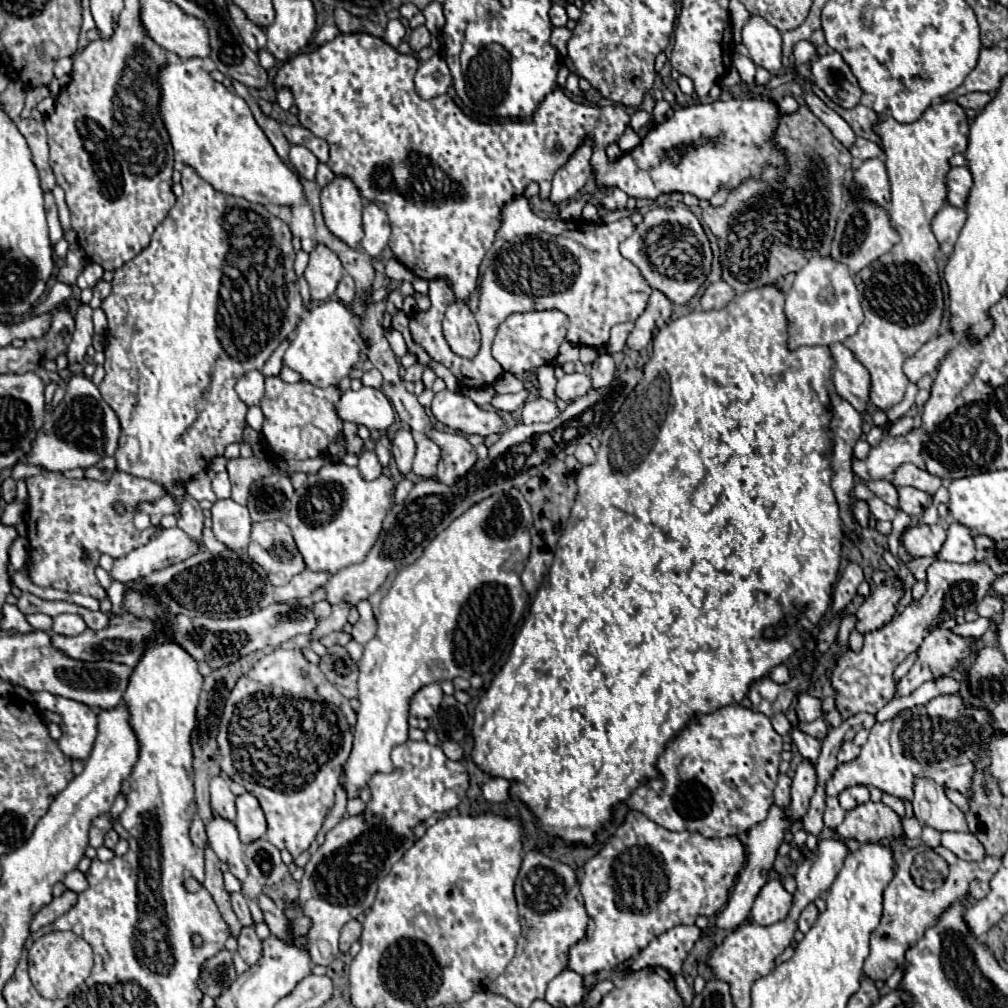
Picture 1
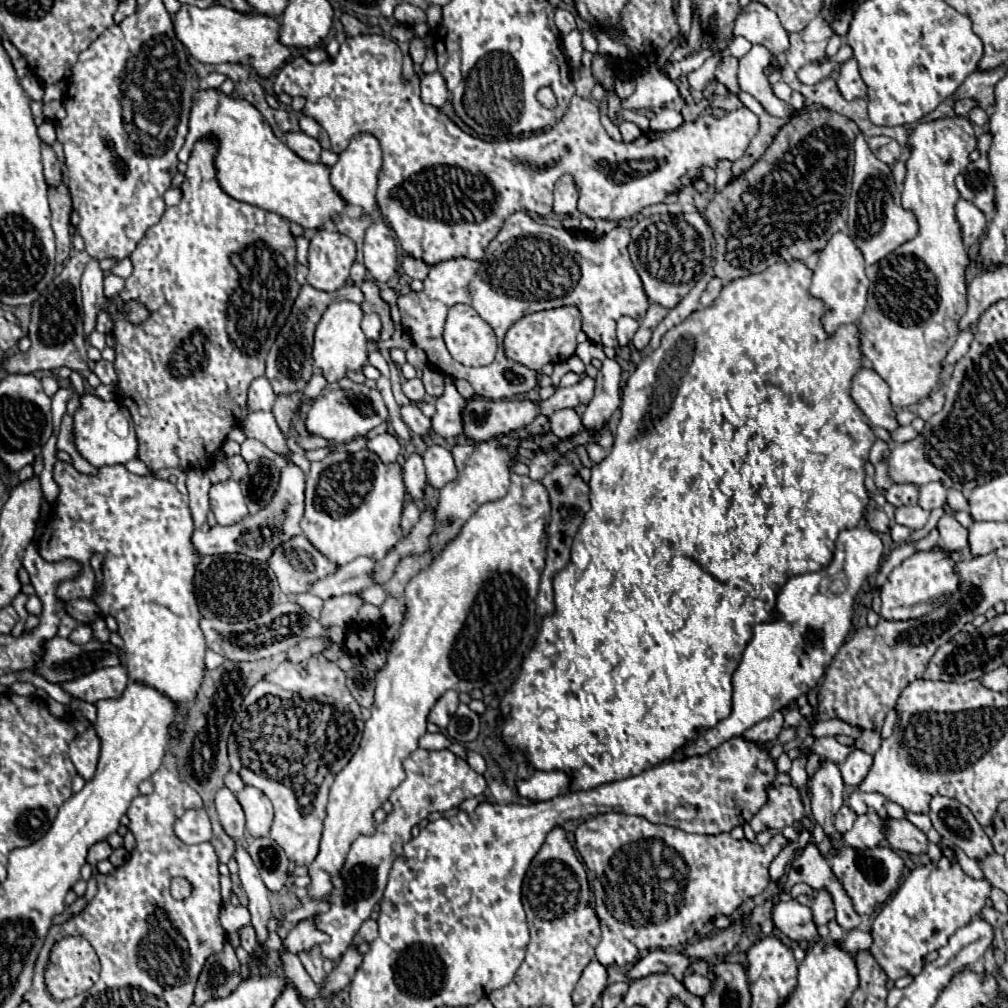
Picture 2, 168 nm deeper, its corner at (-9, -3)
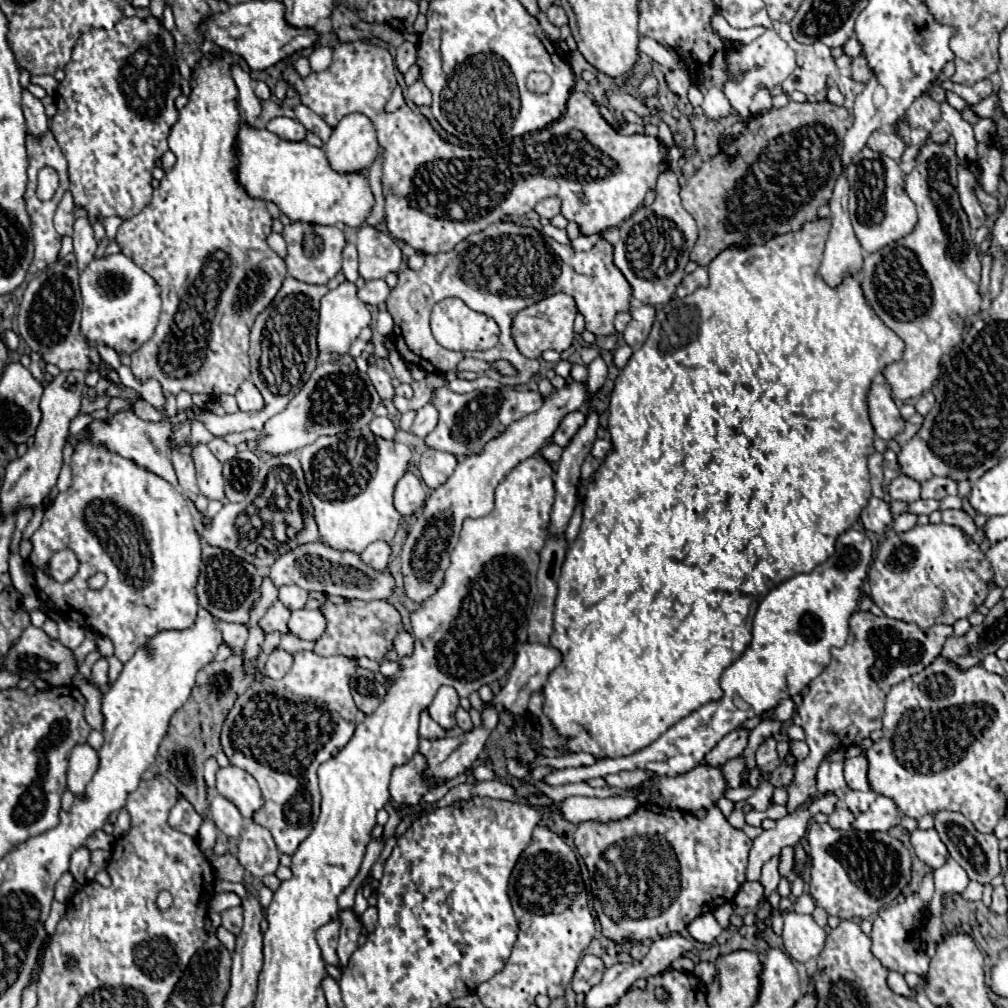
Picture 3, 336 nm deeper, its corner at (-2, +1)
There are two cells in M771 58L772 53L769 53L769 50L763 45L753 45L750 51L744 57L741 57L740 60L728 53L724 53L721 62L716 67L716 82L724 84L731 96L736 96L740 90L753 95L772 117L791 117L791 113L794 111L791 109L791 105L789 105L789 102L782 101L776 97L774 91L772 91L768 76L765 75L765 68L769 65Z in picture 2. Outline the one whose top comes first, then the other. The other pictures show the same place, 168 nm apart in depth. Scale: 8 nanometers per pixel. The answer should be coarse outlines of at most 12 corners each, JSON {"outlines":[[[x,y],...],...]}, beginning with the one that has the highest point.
{"outlines":[[[753,45],[738,60],[738,85],[772,117],[791,117],[765,68],[772,53]],[[724,53],[715,71],[730,95],[740,91],[738,59]]]}

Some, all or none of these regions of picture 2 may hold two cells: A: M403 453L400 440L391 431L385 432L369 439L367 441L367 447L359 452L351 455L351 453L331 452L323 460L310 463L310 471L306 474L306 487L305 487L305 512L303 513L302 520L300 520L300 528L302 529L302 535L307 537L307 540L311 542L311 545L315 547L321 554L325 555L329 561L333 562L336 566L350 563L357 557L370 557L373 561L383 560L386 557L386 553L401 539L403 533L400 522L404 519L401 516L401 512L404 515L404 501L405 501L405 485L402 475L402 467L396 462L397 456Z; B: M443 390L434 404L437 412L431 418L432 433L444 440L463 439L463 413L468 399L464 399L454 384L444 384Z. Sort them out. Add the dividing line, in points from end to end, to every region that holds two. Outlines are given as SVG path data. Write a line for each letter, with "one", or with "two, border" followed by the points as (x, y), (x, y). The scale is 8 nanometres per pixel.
A: two, border (366, 448), (384, 464), (395, 462)
B: one

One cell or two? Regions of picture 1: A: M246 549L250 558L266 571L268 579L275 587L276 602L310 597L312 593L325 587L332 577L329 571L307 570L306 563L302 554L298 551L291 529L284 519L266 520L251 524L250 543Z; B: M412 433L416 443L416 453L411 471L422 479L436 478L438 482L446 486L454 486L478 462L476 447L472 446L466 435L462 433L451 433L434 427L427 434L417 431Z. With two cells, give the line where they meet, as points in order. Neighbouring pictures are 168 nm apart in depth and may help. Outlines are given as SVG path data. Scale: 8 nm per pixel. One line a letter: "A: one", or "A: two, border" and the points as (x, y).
A: two, border (306, 569), (296, 573), (283, 585), (275, 587)
B: two, border (427, 434), (439, 447), (440, 451), (435, 477)

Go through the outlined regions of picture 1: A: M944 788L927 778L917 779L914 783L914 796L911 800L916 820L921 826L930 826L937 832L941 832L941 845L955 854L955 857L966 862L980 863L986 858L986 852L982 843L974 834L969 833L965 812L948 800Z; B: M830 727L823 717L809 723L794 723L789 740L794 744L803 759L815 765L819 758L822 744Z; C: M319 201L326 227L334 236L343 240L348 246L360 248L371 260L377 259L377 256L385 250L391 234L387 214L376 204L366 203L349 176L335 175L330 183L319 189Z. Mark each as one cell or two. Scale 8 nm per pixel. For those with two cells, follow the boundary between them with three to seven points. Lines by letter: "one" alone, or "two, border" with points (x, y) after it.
A: two, border (941, 833), (949, 830), (968, 833)
B: two, border (793, 728), (800, 729), (820, 741)
C: two, border (366, 203), (361, 215), (362, 237), (359, 240), (359, 247)

